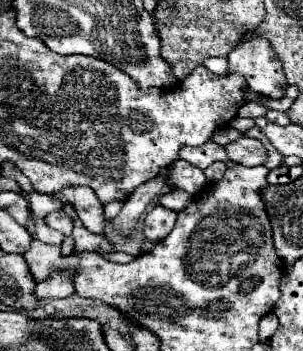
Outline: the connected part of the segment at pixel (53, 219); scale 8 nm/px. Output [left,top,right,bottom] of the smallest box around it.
[47,211,73,235]

